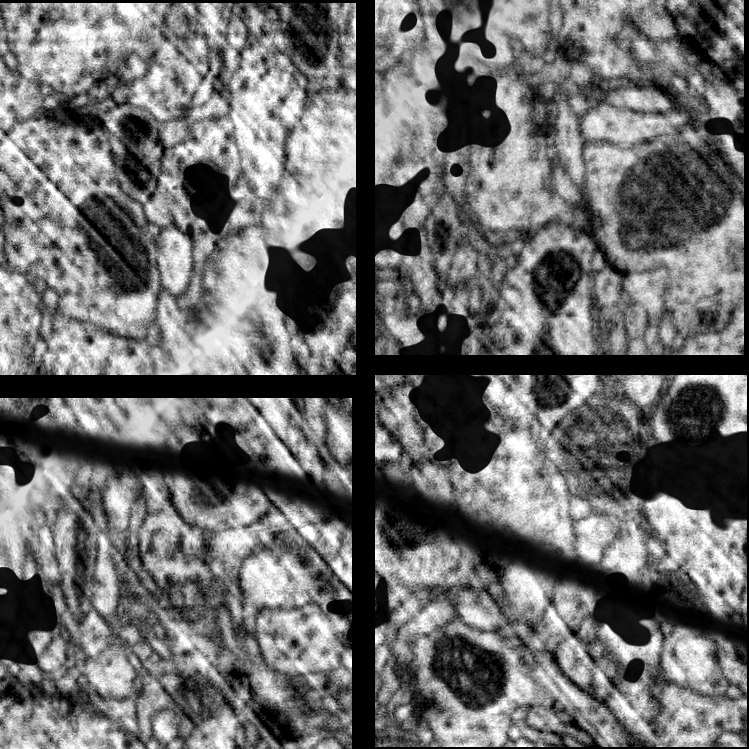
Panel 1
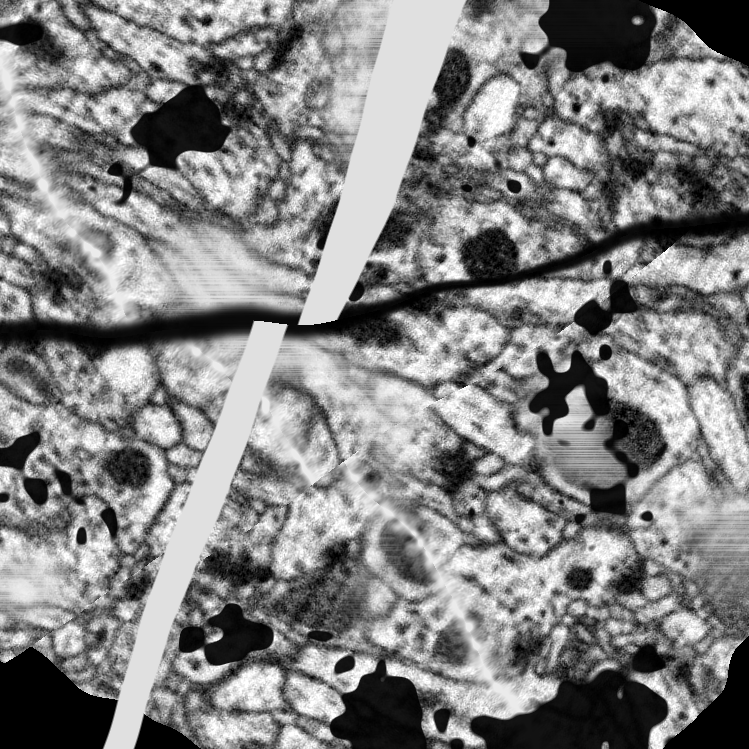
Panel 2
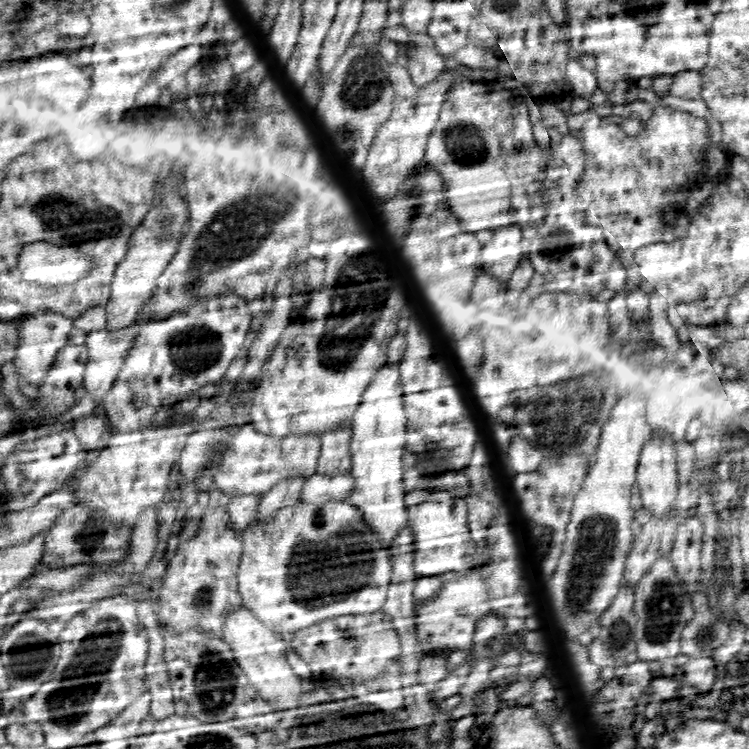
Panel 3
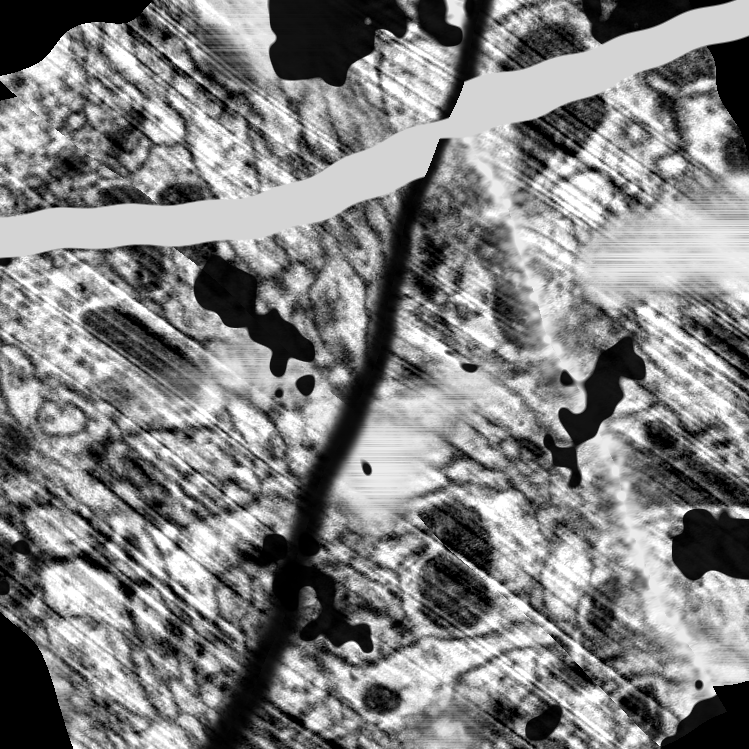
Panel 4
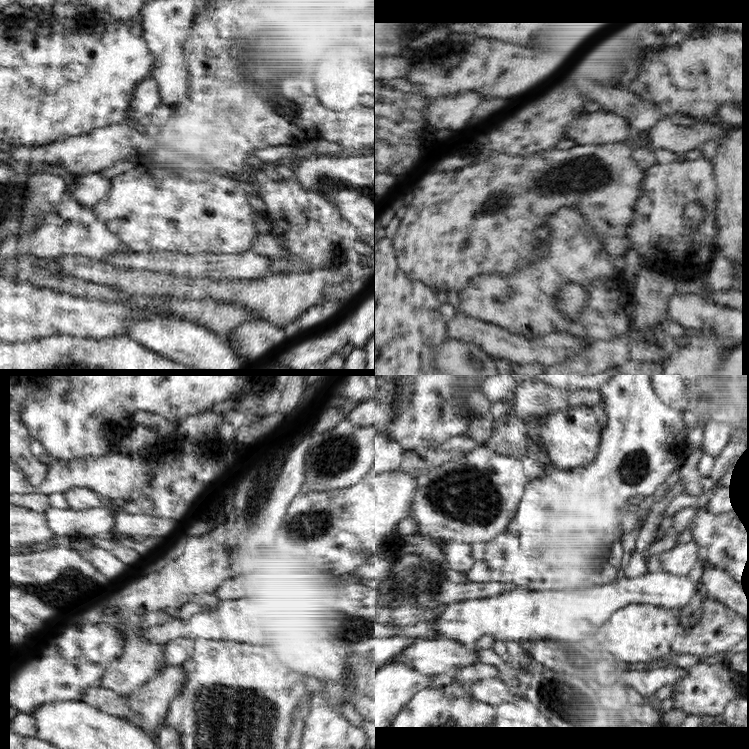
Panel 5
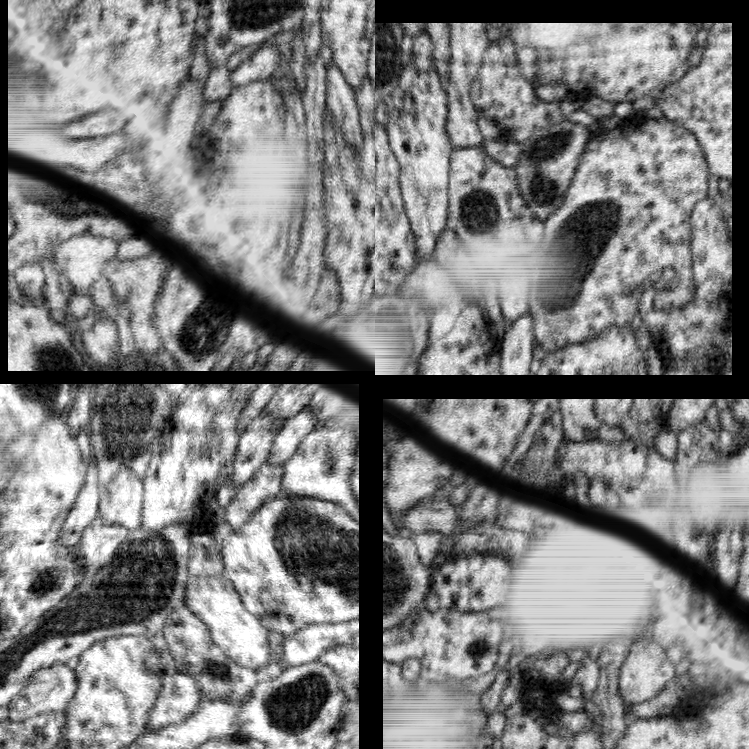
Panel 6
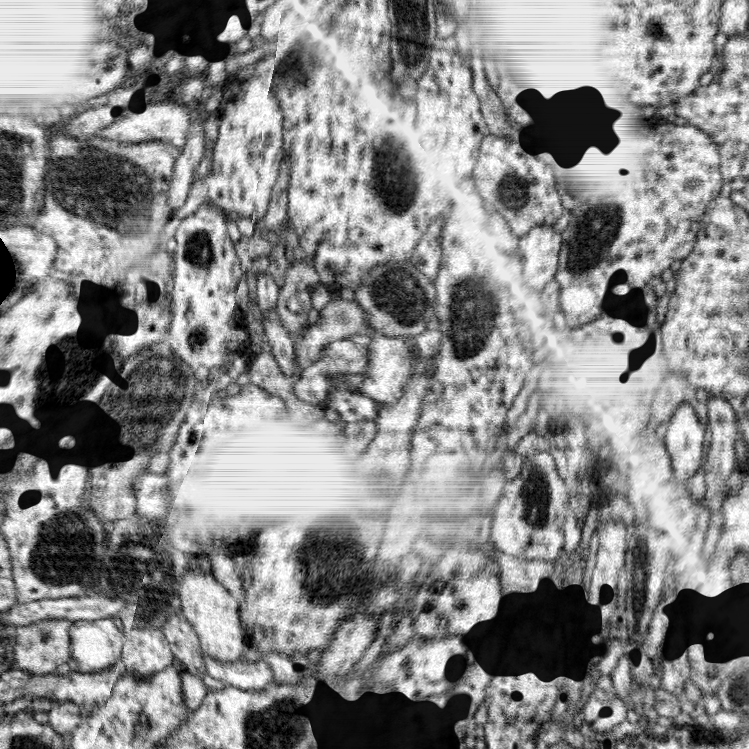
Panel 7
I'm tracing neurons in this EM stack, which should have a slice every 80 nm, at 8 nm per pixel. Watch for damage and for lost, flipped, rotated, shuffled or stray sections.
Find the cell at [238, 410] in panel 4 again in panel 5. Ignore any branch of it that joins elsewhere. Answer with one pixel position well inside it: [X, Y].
[669, 136]

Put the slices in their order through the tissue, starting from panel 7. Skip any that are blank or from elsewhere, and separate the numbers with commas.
7, 1, 6, 4, 5, 2, 3

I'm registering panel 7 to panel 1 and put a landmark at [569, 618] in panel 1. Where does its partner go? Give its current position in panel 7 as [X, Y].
[189, 661]

